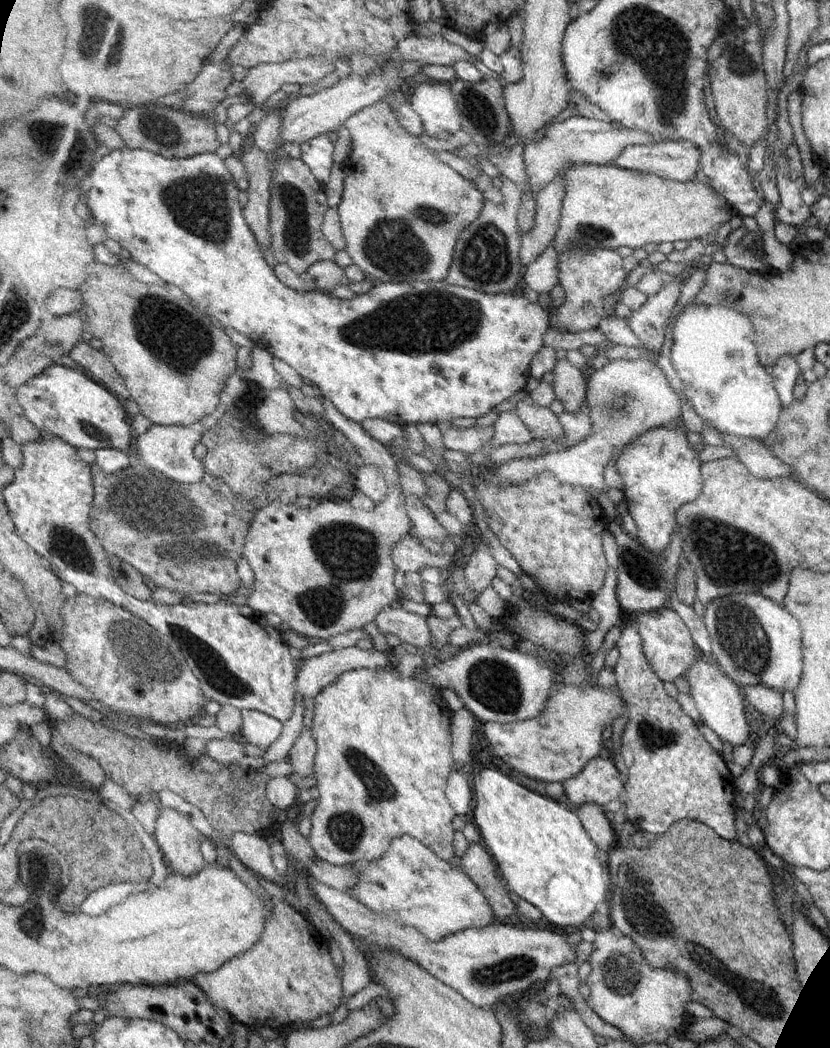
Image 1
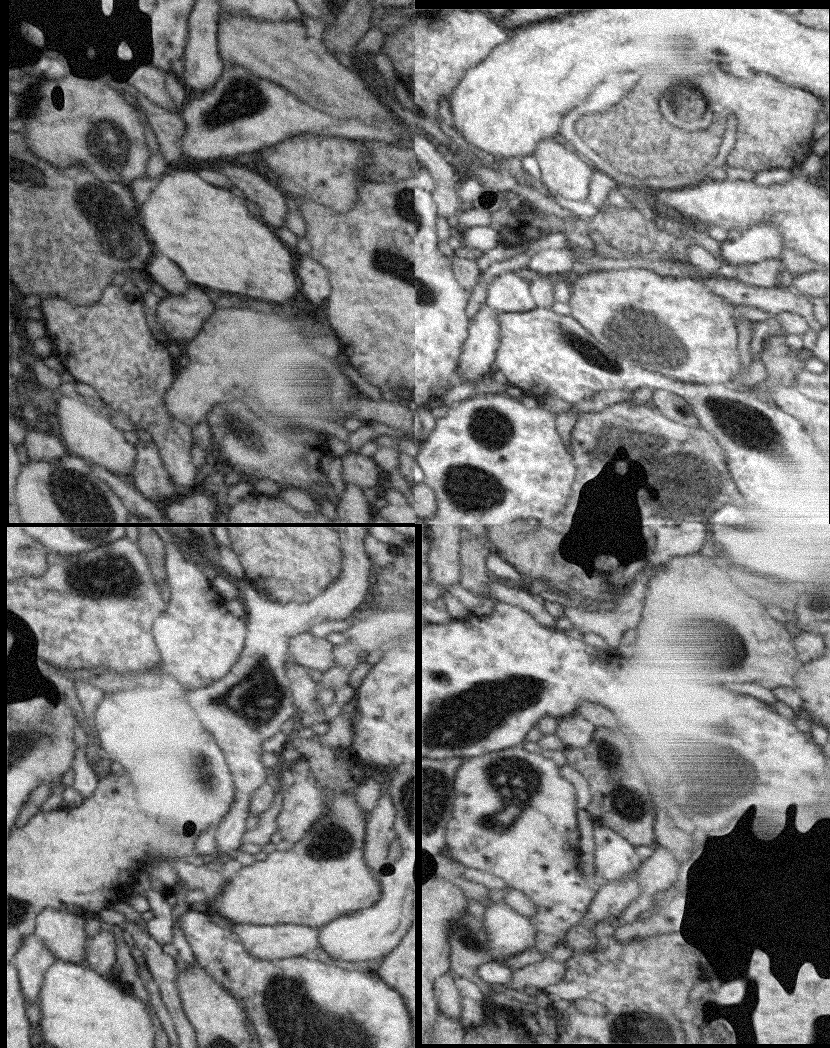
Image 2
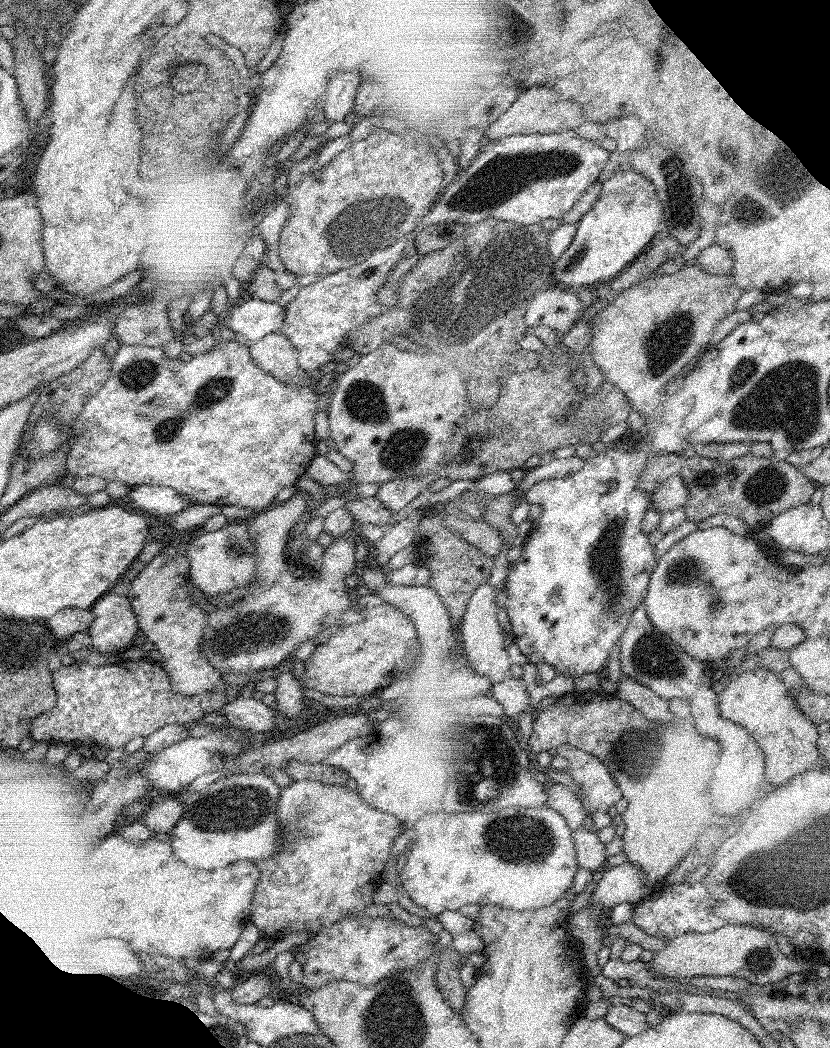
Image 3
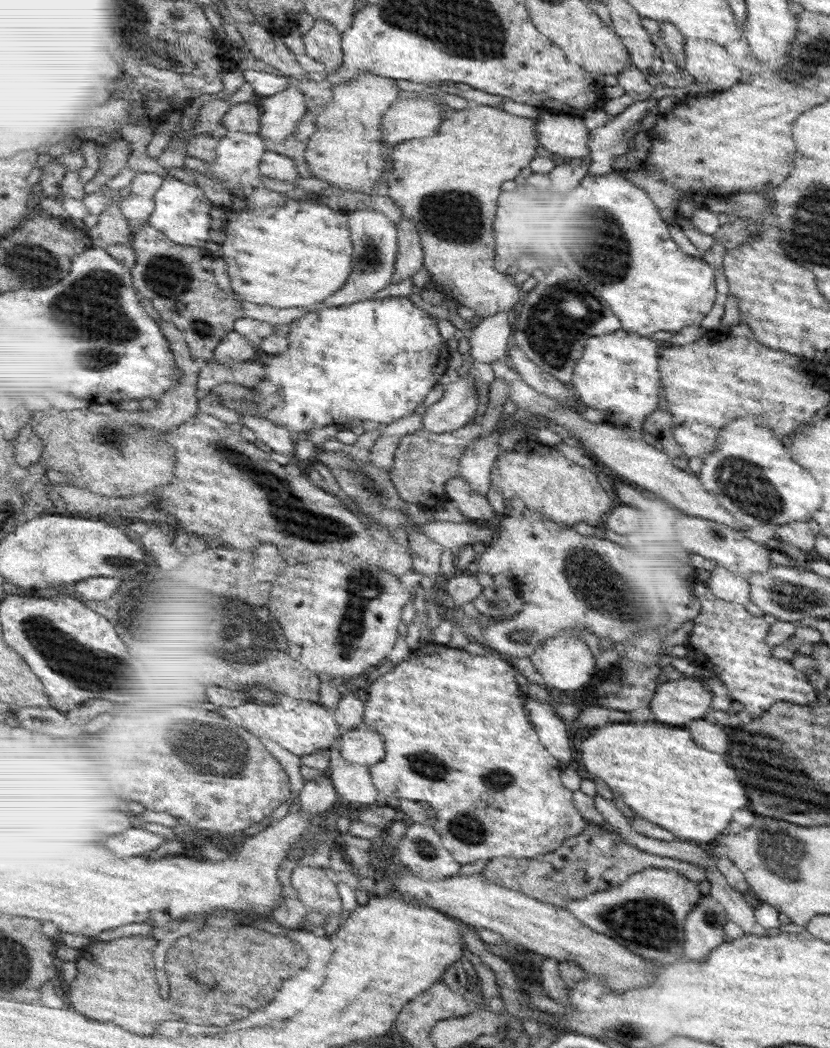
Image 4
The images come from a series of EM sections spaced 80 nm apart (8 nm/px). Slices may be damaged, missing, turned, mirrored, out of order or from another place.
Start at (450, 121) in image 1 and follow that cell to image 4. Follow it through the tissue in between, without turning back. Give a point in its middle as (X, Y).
(282, 112)

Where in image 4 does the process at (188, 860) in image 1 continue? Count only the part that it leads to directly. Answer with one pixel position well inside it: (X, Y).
(320, 895)

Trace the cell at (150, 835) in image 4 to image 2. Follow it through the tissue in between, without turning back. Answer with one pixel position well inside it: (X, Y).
(761, 241)

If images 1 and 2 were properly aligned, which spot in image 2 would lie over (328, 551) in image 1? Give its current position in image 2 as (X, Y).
(491, 484)

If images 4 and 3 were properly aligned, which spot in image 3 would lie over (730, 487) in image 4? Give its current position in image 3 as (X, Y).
(249, 794)

